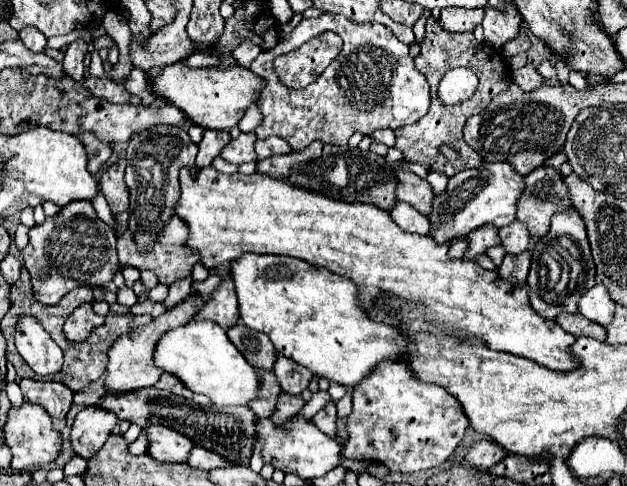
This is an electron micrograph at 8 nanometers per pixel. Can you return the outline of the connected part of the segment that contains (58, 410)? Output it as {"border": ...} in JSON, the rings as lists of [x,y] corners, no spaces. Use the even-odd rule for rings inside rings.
{"border":[[[24,378],[20,382],[20,388],[22,388],[26,402],[40,404],[50,414],[52,426],[58,432],[62,432],[62,428],[66,426],[66,414],[70,410],[74,392],[66,388],[62,382],[32,380],[32,378]]]}

